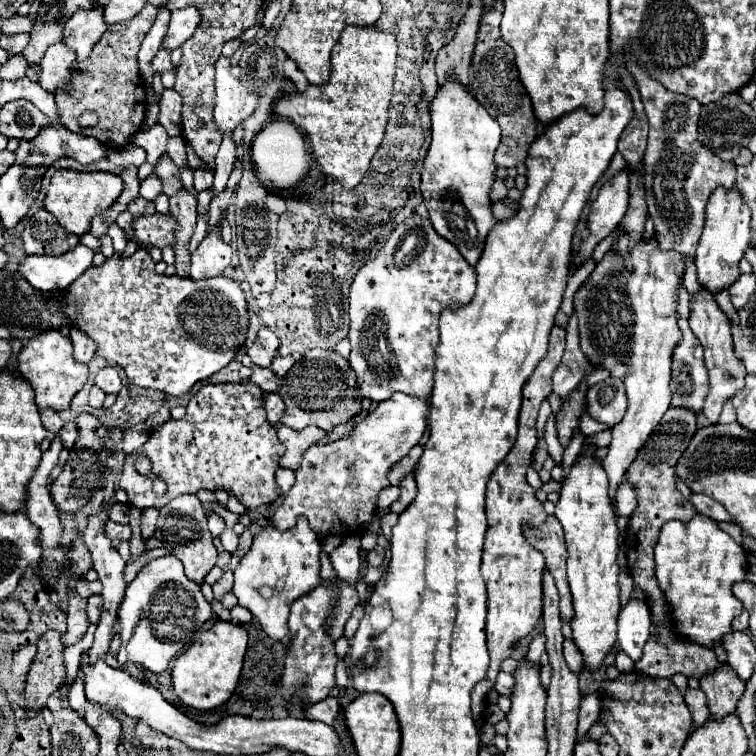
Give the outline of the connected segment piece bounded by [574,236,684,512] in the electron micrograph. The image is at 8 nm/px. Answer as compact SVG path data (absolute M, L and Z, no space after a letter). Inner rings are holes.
M622 236L618 244L618 254L606 252L604 260L596 266L596 270L590 276L590 282L576 292L574 310L580 320L580 346L586 358L596 362L600 368L608 368L612 376L622 378L628 394L628 410L620 424L612 428L612 442L608 446L608 454L602 460L602 468L608 474L610 480L610 500L614 504L616 512L616 490L622 484L630 464L634 462L638 450L644 446L648 436L652 434L654 426L662 420L664 412L670 408L670 362L672 362L672 350L680 342L680 328L676 324L676 290L680 284L680 274L684 272L682 256L674 250L662 252L658 248L656 238L644 242L636 242L632 248L628 248L628 238ZM624 264L634 266L634 272L628 272Z

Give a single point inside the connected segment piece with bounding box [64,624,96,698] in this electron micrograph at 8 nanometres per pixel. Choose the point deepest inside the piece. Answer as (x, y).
(71, 653)

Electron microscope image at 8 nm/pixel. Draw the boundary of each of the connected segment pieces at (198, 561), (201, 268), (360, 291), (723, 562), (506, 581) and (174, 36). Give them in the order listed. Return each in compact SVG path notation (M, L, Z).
M194 494L178 496L170 504L166 504L164 510L160 510L156 540L162 542L162 546L184 564L188 578L192 578L192 582L196 582L196 584L202 584L206 574L216 564L218 552L212 544L212 536L210 536L208 526L206 526L206 516L204 516L202 504Z
M218 226L210 230L210 234L202 240L198 250L192 254L192 268L188 278L192 280L204 280L214 278L224 272L224 268L230 264L232 250L228 244L222 242Z
M412 214L404 222L400 222L378 256L370 262L366 262L358 274L354 276L354 282L350 286L350 366L356 372L358 378L358 392L364 398L370 398L374 402L388 400L394 392L415 391L406 393L428 400L432 394L432 382L434 382L434 358L436 358L436 346L438 346L438 318L442 310L446 308L458 308L466 306L476 292L476 272L460 252L436 230L432 230L432 222L428 218L422 218L418 214Z
M696 514L688 524L672 520L662 526L654 558L656 582L666 598L672 630L680 638L706 648L722 644L724 636L732 634L732 620L744 610L732 594L732 584L742 582L746 576L744 548L722 532L712 518Z
M554 326L550 332L550 348L548 356L538 364L534 374L528 378L524 386L522 410L518 420L518 438L506 460L494 470L486 490L486 518L488 518L488 532L484 540L484 554L482 554L482 578L488 588L488 618L486 618L486 644L490 652L490 668L482 682L478 682L472 690L472 712L478 724L486 720L486 704L484 698L492 690L496 676L500 672L500 664L510 658L510 650L516 642L526 638L532 628L538 624L542 614L542 574L544 574L544 558L538 550L534 550L524 534L522 522L538 526L546 520L546 512L540 500L534 496L534 488L526 482L526 470L532 462L532 452L536 446L536 416L540 404L552 394L552 372L560 364L564 354L566 332L564 328Z
M188 6L188 8L172 10L170 14L172 14L170 28L168 28L168 34L162 42L162 46L168 50L174 50L174 48L182 46L200 26L200 10L196 6Z

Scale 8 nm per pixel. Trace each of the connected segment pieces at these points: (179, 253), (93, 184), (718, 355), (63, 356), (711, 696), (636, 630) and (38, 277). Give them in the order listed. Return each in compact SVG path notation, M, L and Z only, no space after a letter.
M180 190L176 196L170 198L170 214L176 216L176 274L178 276L186 276L188 274L188 266L190 266L190 252L188 252L188 244L190 238L194 234L196 228L196 196L194 192L188 190Z
M56 170L52 182L48 186L48 194L44 198L44 208L56 216L58 224L74 236L84 236L90 232L90 222L96 214L108 210L112 202L120 196L124 182L116 174L108 172L76 172L76 170Z
M700 290L692 300L692 314L690 314L690 328L696 334L696 338L700 340L702 348L704 348L704 362L708 368L708 376L710 376L710 392L708 398L704 400L704 408L702 414L710 420L710 424L718 422L718 416L722 412L724 402L728 402L730 398L734 398L742 388L744 388L744 376L746 370L742 366L742 362L734 356L732 350L732 332L730 332L730 324L726 320L726 316L722 314L722 310L718 308L716 300L712 294L708 294L706 290Z
M48 330L28 340L28 344L22 348L18 356L18 372L34 388L36 394L34 402L38 404L38 408L40 410L52 408L56 412L70 408L70 400L74 398L76 392L82 390L88 378L88 366L78 364L72 358L72 342L60 330Z
M720 666L716 672L704 676L700 680L700 688L706 694L708 700L708 710L712 718L728 716L736 712L738 700L744 694L744 682L736 676L734 670L728 666Z
M630 598L628 604L620 610L618 644L632 660L642 656L642 648L650 638L648 622L652 622L650 608L642 598Z
M78 244L74 250L60 256L26 256L20 264L20 274L42 292L66 290L84 270L92 268L94 252Z

